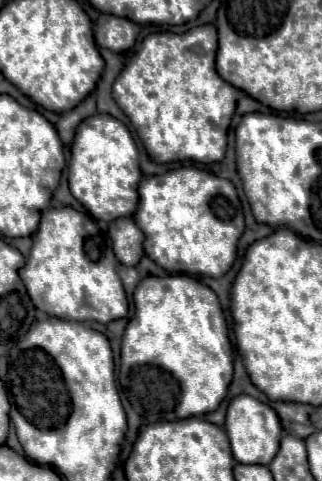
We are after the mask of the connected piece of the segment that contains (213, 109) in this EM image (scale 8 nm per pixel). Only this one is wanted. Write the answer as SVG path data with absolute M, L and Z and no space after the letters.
M212 24L192 28L186 34L158 32L150 34L142 42L142 50L130 58L124 70L118 74L112 96L116 104L124 110L124 114L134 124L146 152L154 162L182 162L192 160L200 164L220 162L226 154L226 134L236 110L236 102L242 98L242 92L232 84L226 84L216 72L214 58L218 48L218 34Z

